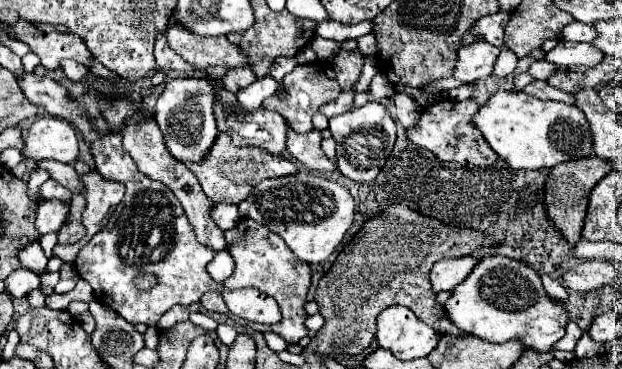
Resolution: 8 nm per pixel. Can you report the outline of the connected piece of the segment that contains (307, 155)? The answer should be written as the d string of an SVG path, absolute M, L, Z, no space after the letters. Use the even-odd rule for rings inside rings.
M288 127L288 139L286 139L286 151L298 159L306 169L318 169L318 171L334 171L336 165L322 153L322 133L310 131L310 133L294 133Z

